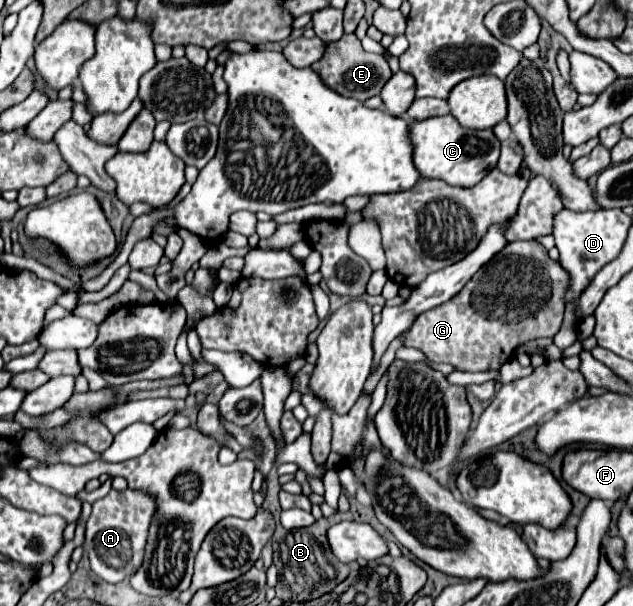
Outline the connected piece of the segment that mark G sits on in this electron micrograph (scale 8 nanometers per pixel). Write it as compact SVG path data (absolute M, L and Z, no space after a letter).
M539 241L507 243L505 249L485 263L453 299L421 313L411 329L403 335L403 345L423 351L423 355L433 363L451 363L459 371L499 369L523 341L553 337L561 329L567 283L567 271L559 265L559 261L549 259L547 249Z

